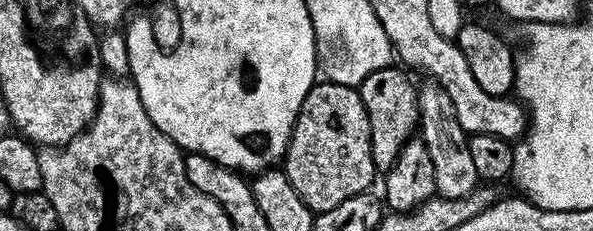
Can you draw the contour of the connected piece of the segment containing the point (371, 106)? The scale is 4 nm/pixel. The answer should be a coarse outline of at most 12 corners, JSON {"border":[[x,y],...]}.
{"border":[[401,67],[359,92],[371,159],[387,171],[418,132],[418,86]]}

